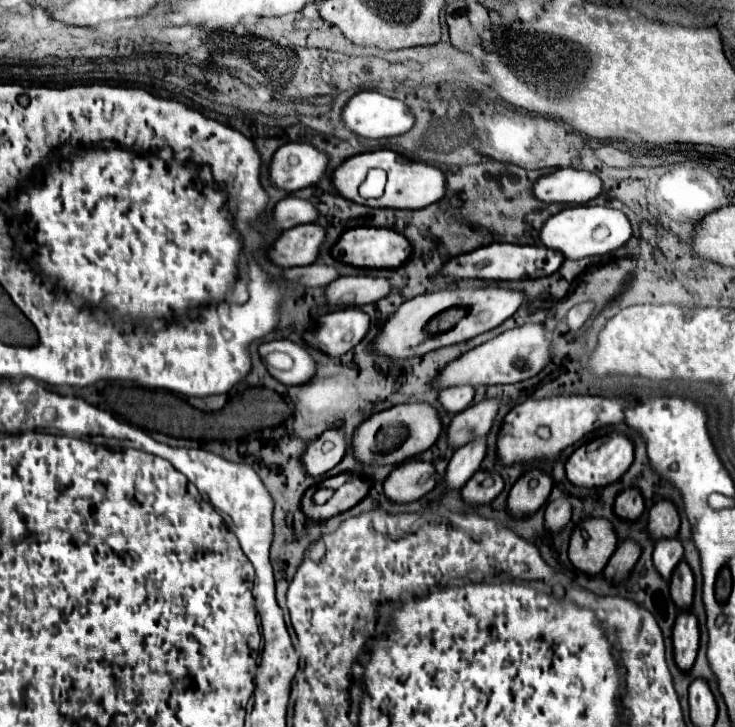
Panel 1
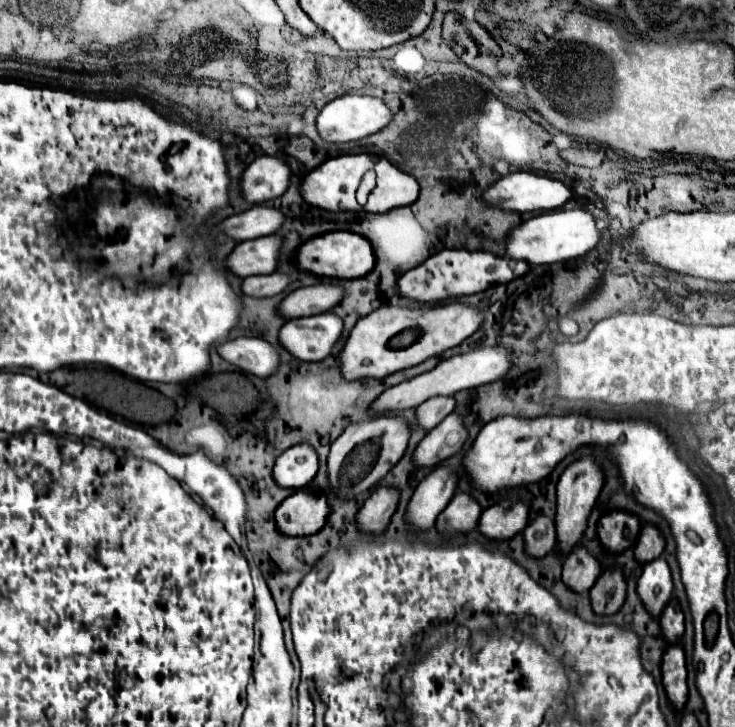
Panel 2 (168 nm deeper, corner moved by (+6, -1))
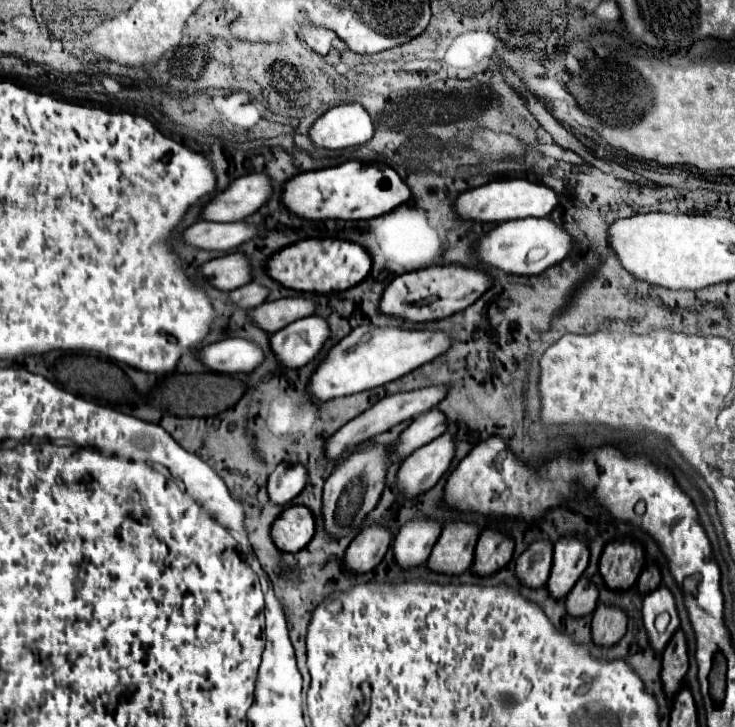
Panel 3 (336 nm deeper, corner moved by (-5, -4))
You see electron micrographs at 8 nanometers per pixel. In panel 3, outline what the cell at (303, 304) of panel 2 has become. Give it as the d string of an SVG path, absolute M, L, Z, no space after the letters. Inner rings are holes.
M289 297L289 299L277 299L277 301L265 301L263 305L249 309L247 317L251 323L255 323L265 333L275 333L283 329L285 325L309 317L315 313L315 305L309 299L303 297Z

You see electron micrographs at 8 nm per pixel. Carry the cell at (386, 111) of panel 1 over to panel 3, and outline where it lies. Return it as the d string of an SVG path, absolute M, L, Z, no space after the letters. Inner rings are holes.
M359 103L331 107L309 127L309 139L315 147L345 149L363 145L373 137L373 121Z

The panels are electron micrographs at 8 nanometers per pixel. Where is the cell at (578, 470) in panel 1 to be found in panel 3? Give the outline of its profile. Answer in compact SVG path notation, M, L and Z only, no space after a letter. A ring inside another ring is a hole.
M563 537L555 543L553 567L545 589L553 599L565 599L589 563L587 543L579 537Z

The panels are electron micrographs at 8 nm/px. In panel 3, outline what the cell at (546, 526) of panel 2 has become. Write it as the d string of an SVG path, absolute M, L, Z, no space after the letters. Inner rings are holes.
M537 541L515 561L515 575L521 585L529 589L539 589L549 579L551 563L553 545L549 541Z

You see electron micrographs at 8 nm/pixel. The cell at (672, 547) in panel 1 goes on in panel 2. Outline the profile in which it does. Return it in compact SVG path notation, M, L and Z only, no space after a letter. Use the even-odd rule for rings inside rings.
M662 556L644 564L644 572L638 580L638 594L644 606L648 606L650 614L662 614L664 606L672 598L672 588L672 574L668 562Z

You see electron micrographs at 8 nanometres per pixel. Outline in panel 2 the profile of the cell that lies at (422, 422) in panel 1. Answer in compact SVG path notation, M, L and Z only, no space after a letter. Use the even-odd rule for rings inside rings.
M370 416L346 426L346 430L334 440L328 456L328 476L332 492L338 496L342 496L344 492L346 498L356 498L376 486L404 456L410 434L412 430L402 416Z

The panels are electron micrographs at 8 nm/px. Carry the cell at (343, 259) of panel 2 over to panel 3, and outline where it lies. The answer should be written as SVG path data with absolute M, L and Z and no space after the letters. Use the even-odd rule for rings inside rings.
M303 239L295 245L279 249L267 261L267 275L287 289L301 293L331 295L355 287L371 271L371 257L367 251L351 241L341 239Z

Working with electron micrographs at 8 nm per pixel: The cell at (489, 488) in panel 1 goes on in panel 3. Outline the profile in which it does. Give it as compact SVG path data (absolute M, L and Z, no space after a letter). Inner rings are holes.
M451 523L443 527L437 539L427 567L443 575L461 575L473 563L473 551L479 539L479 529L469 523Z

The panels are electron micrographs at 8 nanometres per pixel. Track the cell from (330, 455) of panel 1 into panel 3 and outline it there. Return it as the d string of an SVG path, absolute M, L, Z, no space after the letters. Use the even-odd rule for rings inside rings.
M281 463L267 479L267 495L273 505L289 505L305 487L307 471L303 465Z

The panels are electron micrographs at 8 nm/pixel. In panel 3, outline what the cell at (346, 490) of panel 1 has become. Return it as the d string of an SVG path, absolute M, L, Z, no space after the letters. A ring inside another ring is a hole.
M303 505L287 507L271 525L271 539L283 553L303 549L315 533L313 513Z

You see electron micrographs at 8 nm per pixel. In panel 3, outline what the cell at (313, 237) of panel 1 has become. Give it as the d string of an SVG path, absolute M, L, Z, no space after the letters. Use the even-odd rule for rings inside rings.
M243 253L211 259L199 267L199 273L219 291L233 291L251 281L249 259Z

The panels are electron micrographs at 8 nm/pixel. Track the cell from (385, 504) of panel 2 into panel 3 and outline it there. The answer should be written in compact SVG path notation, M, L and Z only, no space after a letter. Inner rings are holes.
M379 525L365 527L347 547L341 563L343 569L351 573L373 571L381 563L385 551L389 549L389 543L391 543L391 533L385 527Z

